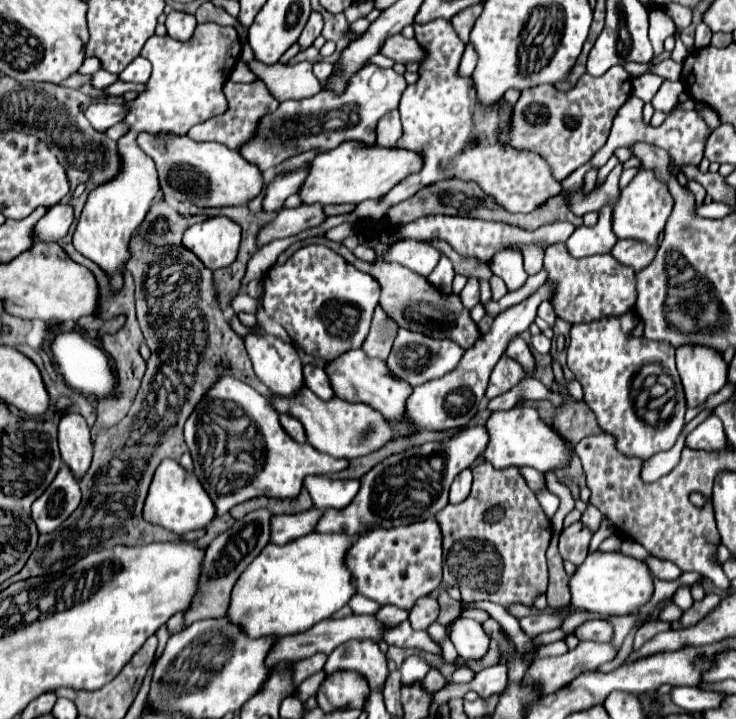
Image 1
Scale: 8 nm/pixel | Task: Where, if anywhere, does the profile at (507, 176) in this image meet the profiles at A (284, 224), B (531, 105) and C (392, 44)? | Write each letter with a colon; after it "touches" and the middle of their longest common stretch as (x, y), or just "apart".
A: touches (295, 234)
B: touches (524, 149)
C: touches (425, 48)

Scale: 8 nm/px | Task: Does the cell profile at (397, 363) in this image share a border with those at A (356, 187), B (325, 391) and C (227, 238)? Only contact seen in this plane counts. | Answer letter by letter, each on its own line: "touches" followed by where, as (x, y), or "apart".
A: apart
B: apart
C: apart

